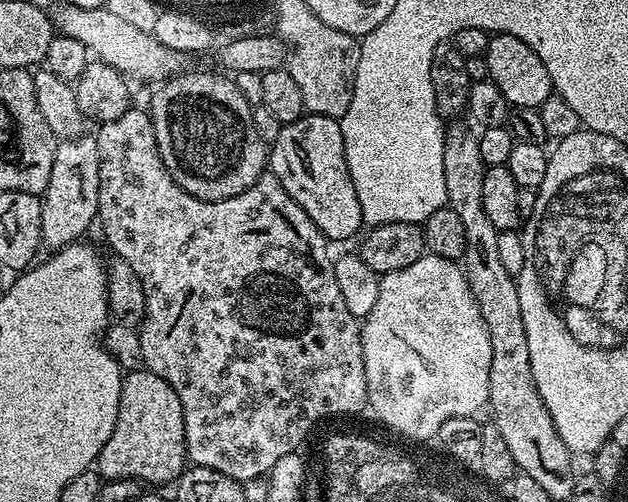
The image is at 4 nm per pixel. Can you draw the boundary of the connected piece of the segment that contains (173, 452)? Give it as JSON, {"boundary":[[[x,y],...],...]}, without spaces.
{"boundary":[[[163,378],[156,387],[148,387],[148,391],[144,391],[144,387],[132,387],[132,391],[128,391],[128,382],[124,380],[118,420],[115,421],[114,432],[99,451],[97,474],[109,482],[132,480],[154,485],[171,484],[183,474],[187,461],[185,418],[174,389]]]}

